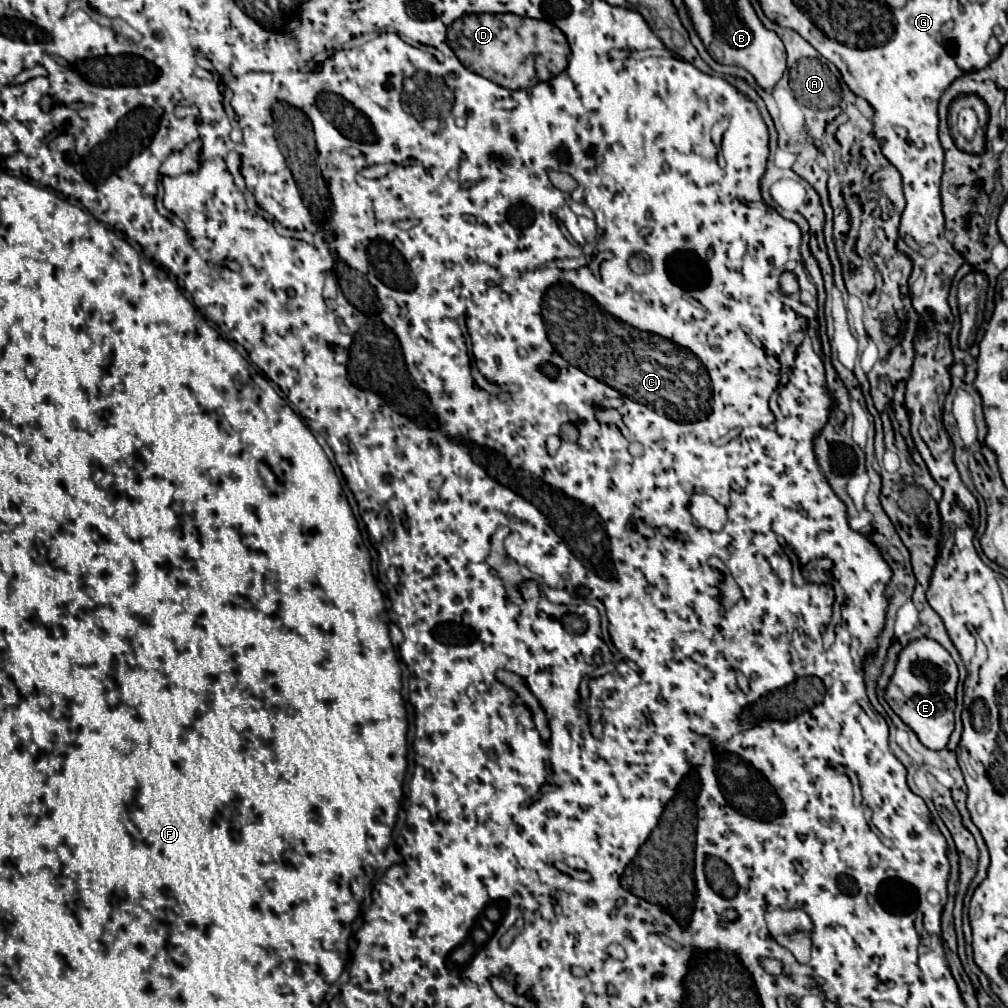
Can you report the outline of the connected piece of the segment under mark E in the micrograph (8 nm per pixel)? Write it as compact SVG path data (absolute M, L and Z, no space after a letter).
M920 638L900 652L896 672L886 690L886 700L892 710L916 732L926 748L940 750L948 746L948 738L954 730L956 686L958 668L948 650L936 640Z

